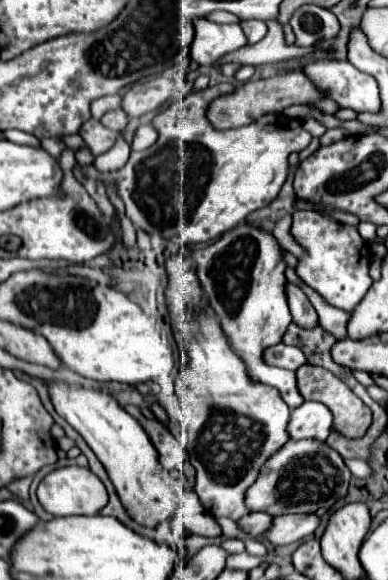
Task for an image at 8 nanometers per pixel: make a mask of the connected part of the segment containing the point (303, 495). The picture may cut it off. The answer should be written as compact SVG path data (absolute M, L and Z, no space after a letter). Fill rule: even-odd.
M290 440L262 468L258 480L246 492L246 506L252 512L268 512L272 516L292 512L330 510L348 494L350 470L344 458L320 440Z

